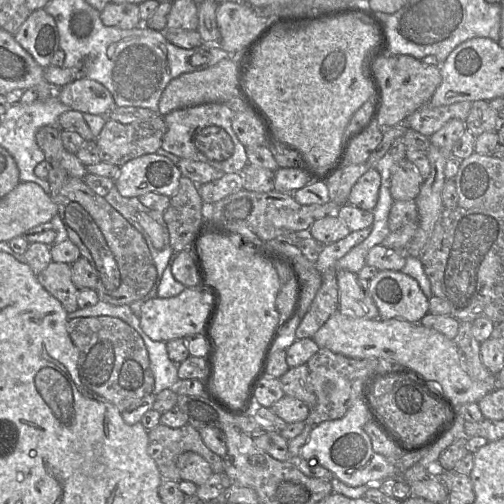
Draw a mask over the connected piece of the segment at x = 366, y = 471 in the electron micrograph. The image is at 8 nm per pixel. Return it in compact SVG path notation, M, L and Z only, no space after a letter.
M360 392L359 398L344 417L321 422L312 429L308 441L300 449L299 457L305 461L317 462L331 471L335 478L350 487L365 485L371 480L403 476L405 471L400 471L392 460L374 452L370 438L364 431L369 416L365 396Z

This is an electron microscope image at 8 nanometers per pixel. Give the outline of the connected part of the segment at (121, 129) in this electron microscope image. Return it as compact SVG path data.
M158 114L146 121L122 124L108 119L95 137L101 162L122 166L145 154L155 154L161 148L166 123Z

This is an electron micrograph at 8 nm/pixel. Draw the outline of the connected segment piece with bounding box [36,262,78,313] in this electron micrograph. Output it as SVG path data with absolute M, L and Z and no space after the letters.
M51 262L36 277L44 289L62 304L67 313L78 309L78 289L71 279L71 265Z

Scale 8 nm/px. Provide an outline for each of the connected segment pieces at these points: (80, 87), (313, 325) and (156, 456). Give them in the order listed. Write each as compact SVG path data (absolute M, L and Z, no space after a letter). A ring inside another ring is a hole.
M88 78L78 79L54 93L71 110L87 114L105 115L116 108L113 96L102 84Z
M311 256L314 258L314 265L316 269L319 271L322 277L322 283L321 286L316 293L316 296L310 305L308 311L303 316L302 320L300 321L296 331L295 336L296 340L303 339L303 338L310 338L312 339L314 335L317 333L317 331L328 321L328 319L338 310L338 304L339 304L339 291L338 291L338 285L336 280L336 270L335 266L334 268L326 268L323 271L321 271L319 268L317 268L317 256Z
M159 424L148 431L147 452L154 460L162 480L182 480L177 458L188 451L202 456L210 464L213 473L224 473L223 458L204 444L199 431L193 426L186 424L180 428L170 428Z

